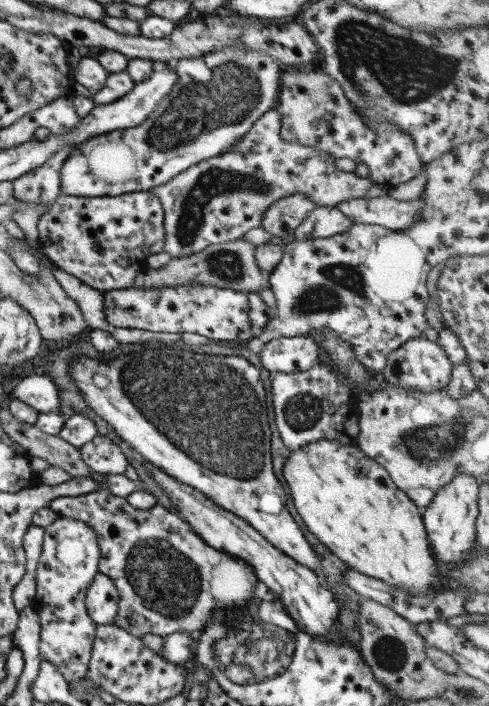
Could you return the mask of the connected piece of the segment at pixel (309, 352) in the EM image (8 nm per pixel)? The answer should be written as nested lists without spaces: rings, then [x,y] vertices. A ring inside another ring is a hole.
[[[303,336],[269,340],[258,356],[261,366],[271,374],[304,371],[323,360],[318,344]]]

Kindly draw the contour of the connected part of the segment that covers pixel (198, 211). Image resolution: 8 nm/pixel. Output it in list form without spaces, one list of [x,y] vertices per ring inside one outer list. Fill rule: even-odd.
[[[274,109],[268,110],[253,122],[243,137],[235,143],[232,151],[227,150],[227,152],[223,152],[223,154],[217,155],[216,157],[201,160],[201,162],[199,161],[199,164],[197,164],[195,168],[191,168],[191,170],[189,170],[189,174],[193,176],[193,182],[191,182],[191,176],[189,176],[189,178],[185,178],[185,172],[181,171],[179,176],[172,176],[166,183],[158,184],[157,186],[151,187],[148,190],[151,194],[154,194],[158,198],[158,201],[161,204],[161,209],[164,213],[163,230],[165,241],[162,250],[163,252],[170,254],[172,257],[182,257],[199,252],[210,244],[219,244],[240,238],[244,232],[260,226],[261,217],[265,214],[265,212],[267,212],[267,206],[273,205],[276,203],[276,200],[293,193],[303,193],[304,195],[307,195],[310,198],[310,201],[313,201],[313,204],[316,206],[333,207],[340,202],[349,199],[361,198],[366,193],[366,190],[372,185],[370,178],[357,177],[355,174],[346,174],[343,171],[339,171],[337,167],[332,164],[335,158],[330,156],[328,152],[320,152],[320,148],[303,146],[301,144],[297,144],[296,142],[283,140],[279,134],[279,127],[280,120],[278,112]]]

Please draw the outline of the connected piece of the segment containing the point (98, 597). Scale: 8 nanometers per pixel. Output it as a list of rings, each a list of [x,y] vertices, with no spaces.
[[[97,573],[86,588],[84,605],[89,618],[96,625],[114,624],[117,612],[118,592],[111,579]]]

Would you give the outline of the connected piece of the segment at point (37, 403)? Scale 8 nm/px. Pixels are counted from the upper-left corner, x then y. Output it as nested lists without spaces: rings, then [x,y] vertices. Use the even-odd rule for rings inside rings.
[[[28,375],[13,386],[10,397],[27,404],[39,414],[47,412],[61,414],[57,387],[47,375]]]

